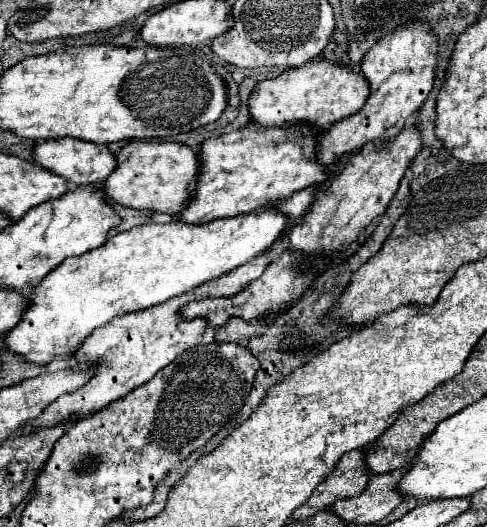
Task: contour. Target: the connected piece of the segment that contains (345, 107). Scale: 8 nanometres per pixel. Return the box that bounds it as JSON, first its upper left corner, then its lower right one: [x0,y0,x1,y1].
[248,57,368,131]

